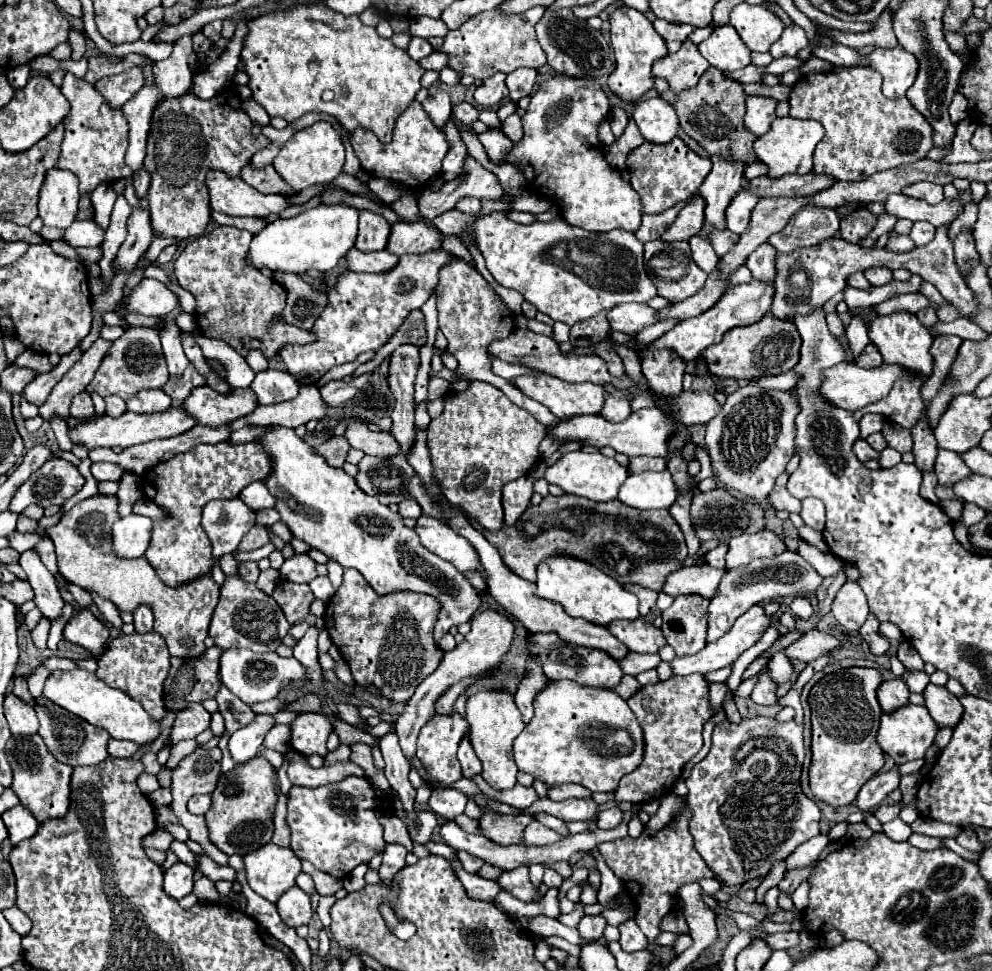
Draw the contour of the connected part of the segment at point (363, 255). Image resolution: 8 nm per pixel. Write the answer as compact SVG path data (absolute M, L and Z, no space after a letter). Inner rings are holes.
M351 248L345 254L347 268L353 272L387 272L387 268L393 268L397 264L397 258L385 250L379 252L361 252L357 248Z

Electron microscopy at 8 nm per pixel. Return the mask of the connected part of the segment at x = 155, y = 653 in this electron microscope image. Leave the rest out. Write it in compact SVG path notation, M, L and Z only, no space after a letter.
M121 632L117 638L113 638L109 642L107 650L97 660L95 674L111 688L119 688L127 696L137 700L151 718L161 720L165 716L165 704L161 700L161 692L163 692L163 680L167 678L169 666L171 666L169 664L169 650L165 646L163 636L159 636L157 632L149 632L149 634L135 632L135 634L127 636Z

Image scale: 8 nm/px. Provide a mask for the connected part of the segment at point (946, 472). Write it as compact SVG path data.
M939 450L939 456L935 460L935 474L941 486L955 486L957 482L965 480L965 476L969 476L971 470L963 464L957 452Z

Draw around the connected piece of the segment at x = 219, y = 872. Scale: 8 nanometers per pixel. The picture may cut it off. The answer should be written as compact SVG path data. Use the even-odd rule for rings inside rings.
M197 854L197 866L195 868L201 870L213 882L217 882L217 880L231 880L231 882L235 882L235 870L231 866L219 866L217 862L213 862L205 854Z

